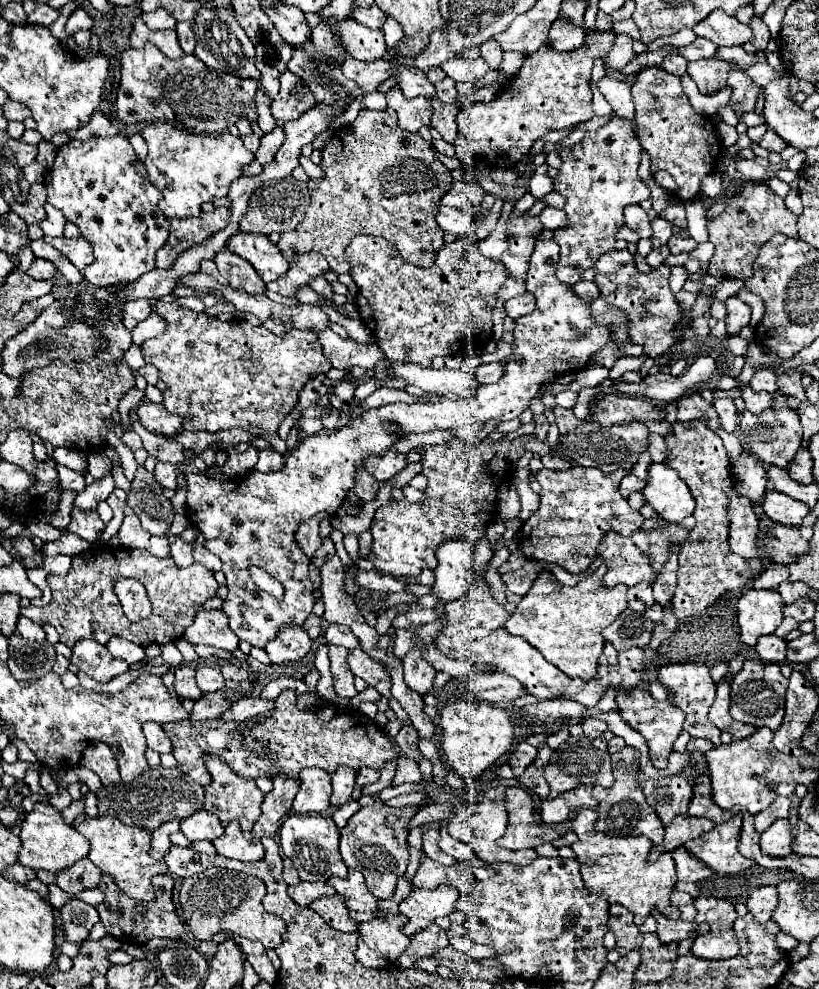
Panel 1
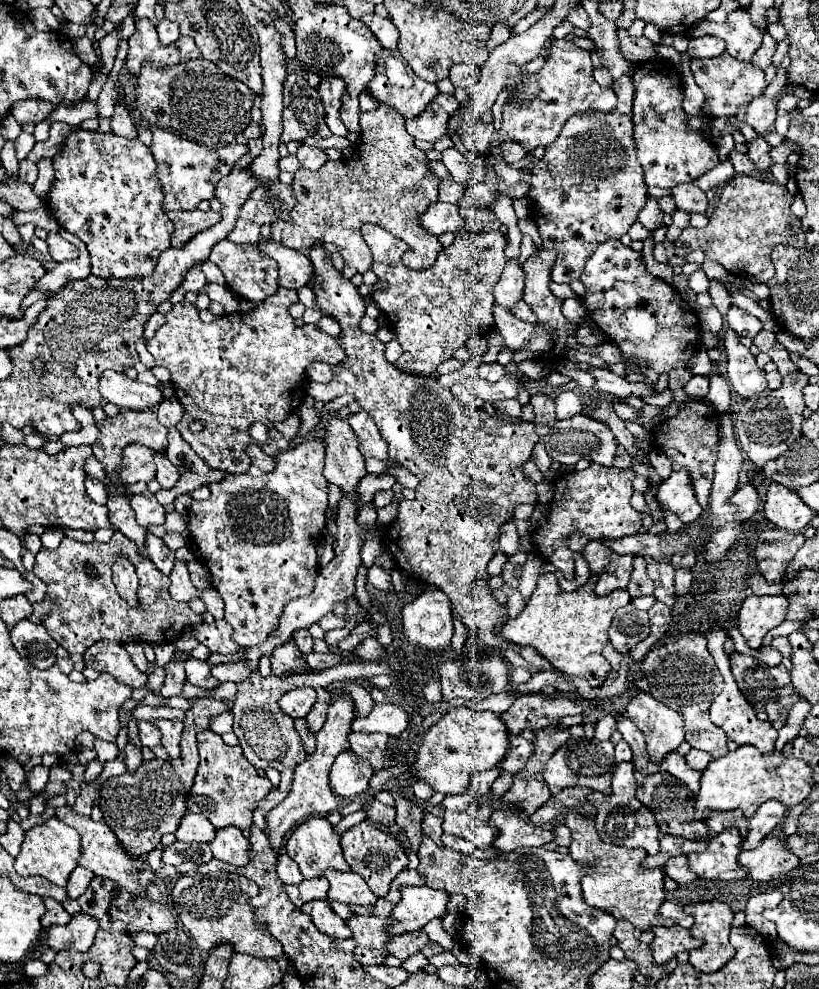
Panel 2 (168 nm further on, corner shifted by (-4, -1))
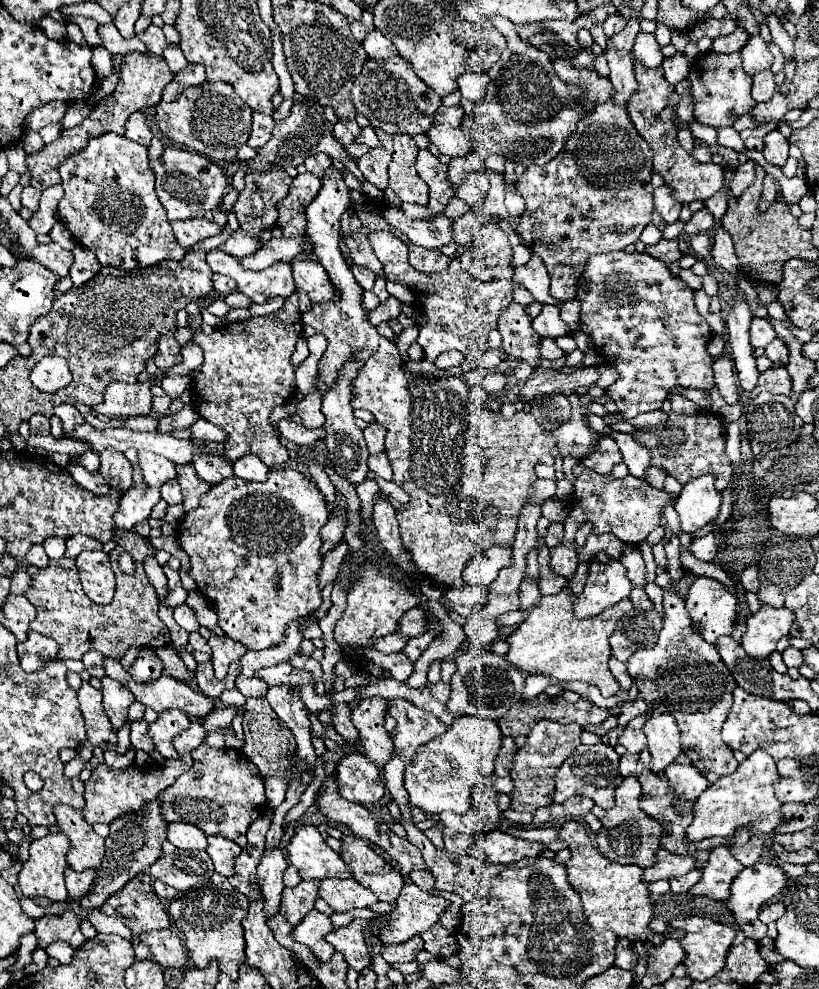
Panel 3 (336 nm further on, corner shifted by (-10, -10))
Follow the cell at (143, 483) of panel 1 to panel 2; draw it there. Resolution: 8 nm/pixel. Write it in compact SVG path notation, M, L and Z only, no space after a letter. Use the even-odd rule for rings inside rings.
M143 491L139 495L133 495L133 511L135 511L137 523L141 527L163 525L163 521L165 521L165 509L157 503L157 499L151 491Z

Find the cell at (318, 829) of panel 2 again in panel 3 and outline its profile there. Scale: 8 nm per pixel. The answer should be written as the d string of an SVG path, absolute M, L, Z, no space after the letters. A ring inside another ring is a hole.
M299 826L287 846L287 854L303 880L353 878L341 854L327 846L315 826Z

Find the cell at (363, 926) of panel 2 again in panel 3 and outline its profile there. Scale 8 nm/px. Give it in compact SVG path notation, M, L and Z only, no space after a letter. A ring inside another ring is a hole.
M353 920L349 926L327 934L327 942L333 944L335 950L339 950L345 956L347 964L357 972L361 972L371 964L371 956L367 952L367 942L363 936L365 926L367 920Z

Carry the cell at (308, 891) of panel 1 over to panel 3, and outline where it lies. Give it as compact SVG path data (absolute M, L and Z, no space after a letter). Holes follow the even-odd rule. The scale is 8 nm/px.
M319 880L301 882L295 888L285 888L283 898L281 898L281 906L287 914L287 920L293 926L297 926L303 920L303 916L309 910L313 910L317 898L319 898Z

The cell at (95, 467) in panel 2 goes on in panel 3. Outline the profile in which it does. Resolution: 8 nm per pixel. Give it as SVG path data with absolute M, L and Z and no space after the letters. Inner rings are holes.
M91 450L83 452L81 454L81 466L87 468L89 472L99 472L99 456L95 452L91 452Z

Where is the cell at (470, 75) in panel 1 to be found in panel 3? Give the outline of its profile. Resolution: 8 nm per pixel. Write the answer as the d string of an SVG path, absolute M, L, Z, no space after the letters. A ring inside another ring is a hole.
M463 74L457 78L459 92L463 94L463 98L467 98L471 102L481 102L485 98L487 84L489 84L487 74Z

